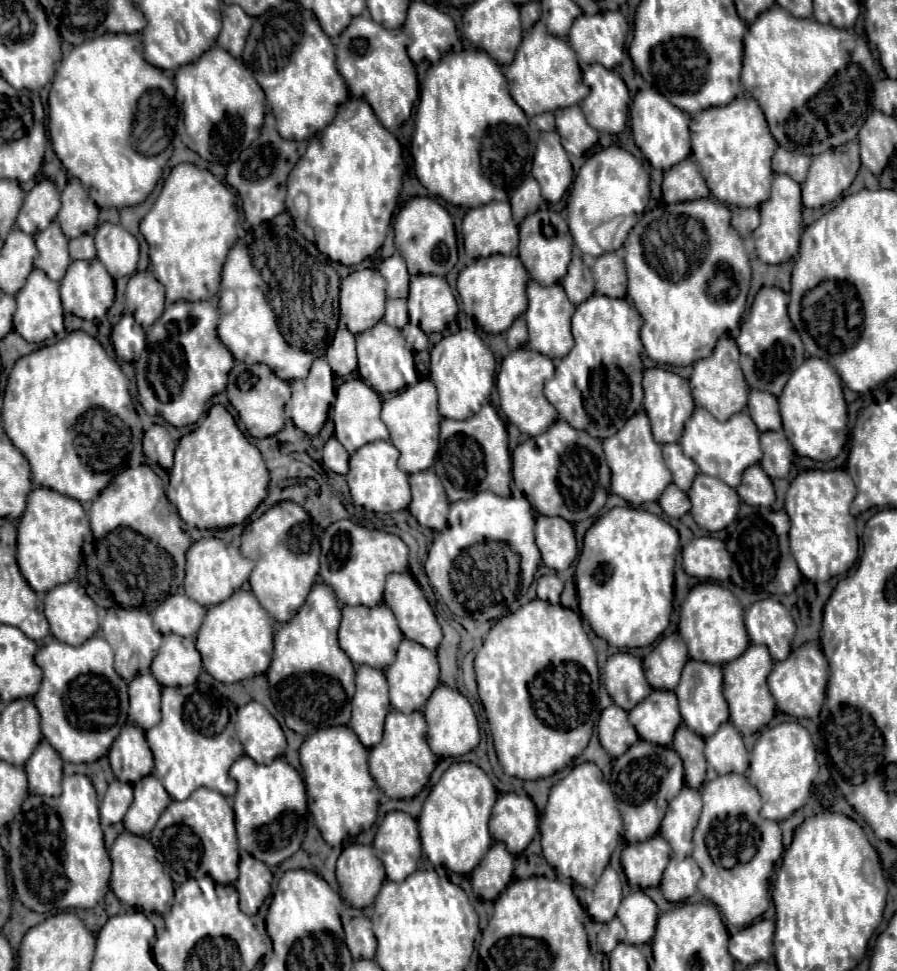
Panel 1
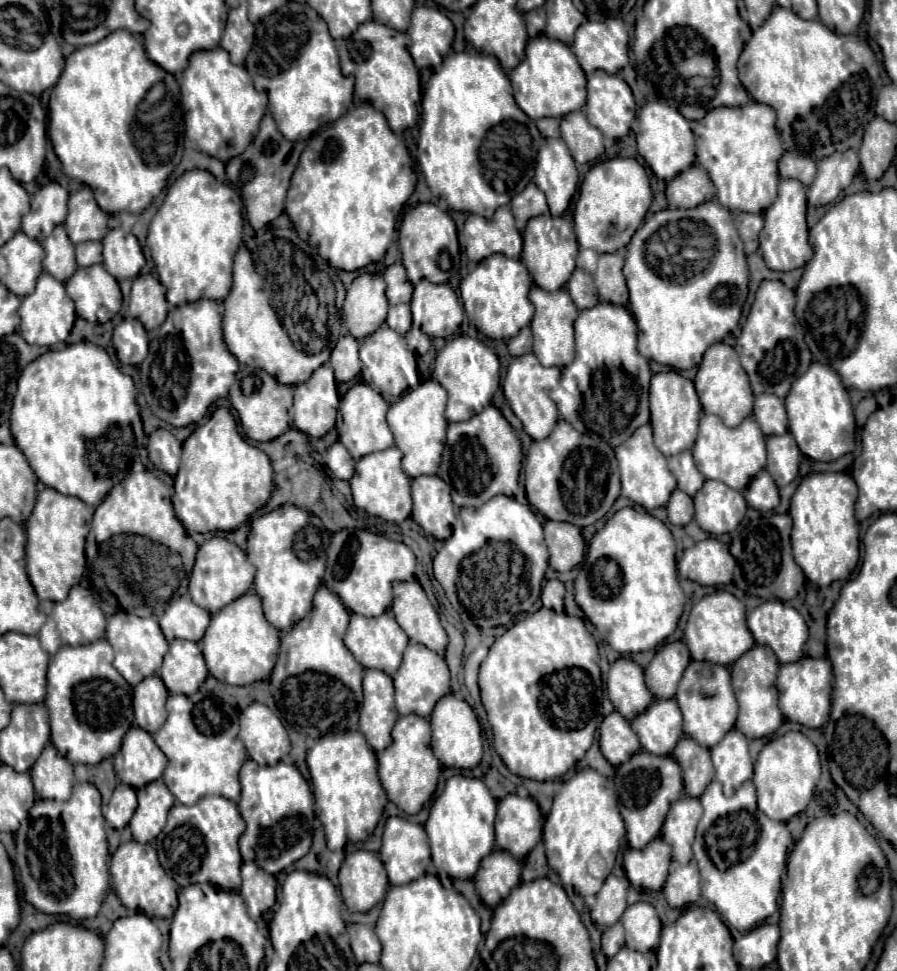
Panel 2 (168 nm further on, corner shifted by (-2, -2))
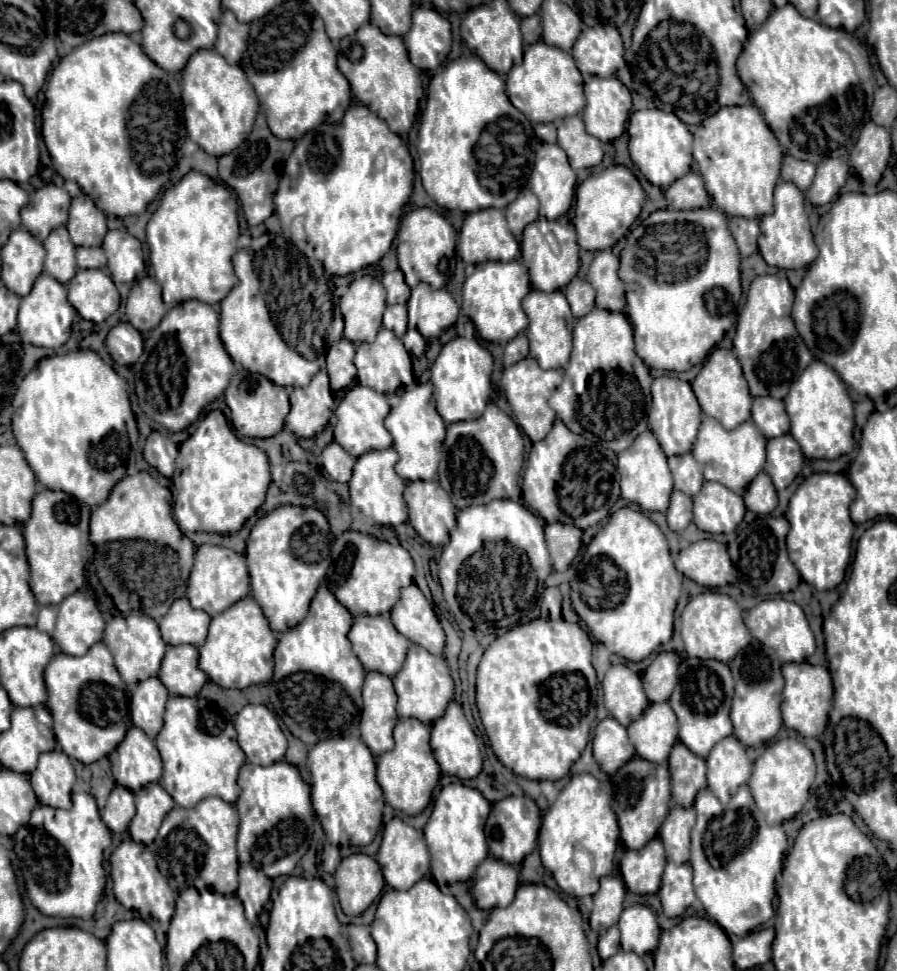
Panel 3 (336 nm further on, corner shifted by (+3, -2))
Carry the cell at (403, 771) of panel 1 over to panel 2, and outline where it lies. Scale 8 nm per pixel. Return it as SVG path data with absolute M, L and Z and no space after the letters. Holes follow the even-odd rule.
M405 715L399 717L393 727L393 745L377 755L379 761L379 779L387 791L389 801L393 801L407 815L415 815L431 799L437 789L437 779L441 765L431 753L431 725L425 717Z

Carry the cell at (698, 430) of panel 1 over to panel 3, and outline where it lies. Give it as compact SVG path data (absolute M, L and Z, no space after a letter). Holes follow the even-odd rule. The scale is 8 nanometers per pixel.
M704 417L698 437L694 441L692 455L702 465L702 475L706 481L718 481L718 483L726 485L728 489L732 489L734 493L742 495L746 491L748 483L764 467L764 461L766 461L764 449L766 449L766 437L762 437L762 433L758 433L758 429L754 429L752 421L744 421L736 429L728 431L714 417Z

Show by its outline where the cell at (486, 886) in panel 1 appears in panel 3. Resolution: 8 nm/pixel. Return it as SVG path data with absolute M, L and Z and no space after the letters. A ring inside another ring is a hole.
M486 857L476 869L472 881L472 897L480 909L506 907L514 899L518 887L518 869L496 857Z

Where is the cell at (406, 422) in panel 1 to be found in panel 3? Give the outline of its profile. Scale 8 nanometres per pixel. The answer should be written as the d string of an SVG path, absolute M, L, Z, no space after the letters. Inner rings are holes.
M415 383L406 388L400 396L400 403L390 409L384 425L390 431L390 435L394 437L394 449L400 455L400 461L396 465L396 473L408 481L434 479L436 471L438 471L444 435L446 435L446 423L442 417L438 417L438 411L434 409L432 385L430 383Z

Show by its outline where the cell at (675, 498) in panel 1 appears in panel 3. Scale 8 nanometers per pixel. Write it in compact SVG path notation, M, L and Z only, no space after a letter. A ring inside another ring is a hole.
M674 491L670 497L670 507L666 511L668 527L676 533L684 531L686 525L692 521L692 499L686 497L684 493Z

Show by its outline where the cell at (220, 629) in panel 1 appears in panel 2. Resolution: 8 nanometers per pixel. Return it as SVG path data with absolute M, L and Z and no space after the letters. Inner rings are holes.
M245 593L227 605L227 609L221 609L211 617L201 649L207 669L215 679L229 685L251 685L269 679L279 651L279 631L265 619L259 597L255 593Z

